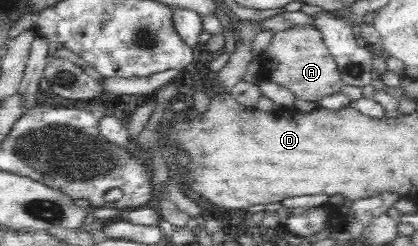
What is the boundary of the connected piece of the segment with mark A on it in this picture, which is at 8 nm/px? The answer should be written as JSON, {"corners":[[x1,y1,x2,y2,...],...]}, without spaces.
{"corners":[[315,26,292,27,275,32,270,46,258,56,261,74,280,86,289,88,297,98,319,101,324,96,340,93,345,84,340,79,340,71,328,52,322,33]]}

